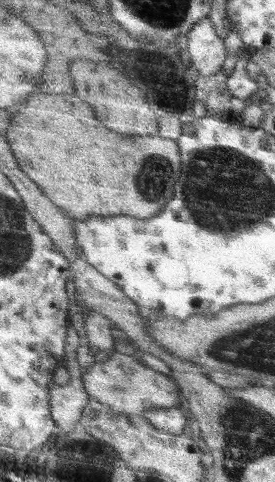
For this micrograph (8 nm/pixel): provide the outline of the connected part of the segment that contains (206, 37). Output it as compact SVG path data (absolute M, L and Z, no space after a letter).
M210 18L204 19L204 22L199 23L190 32L189 37L190 44L187 47L186 53L195 71L203 76L213 76L223 69L223 65L225 65L230 52L227 49L226 41L217 35L215 25L213 25L213 21Z

